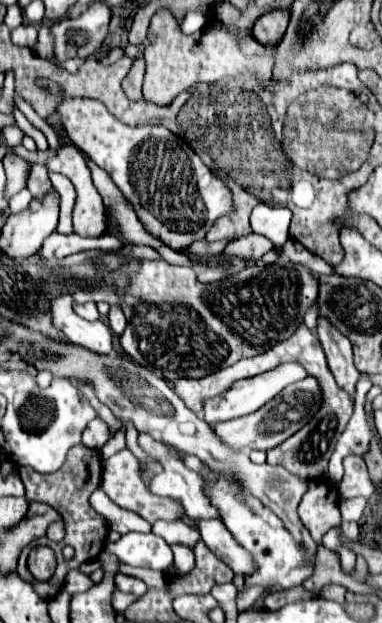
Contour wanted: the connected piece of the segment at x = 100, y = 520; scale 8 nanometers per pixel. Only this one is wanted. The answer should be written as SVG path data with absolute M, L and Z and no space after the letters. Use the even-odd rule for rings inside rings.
M78 443L78 445L74 445L74 449L70 449L70 453L66 455L66 461L64 461L62 469L58 469L58 473L38 473L30 467L20 467L20 477L22 477L22 483L26 487L26 499L28 501L40 501L40 503L46 503L46 505L54 507L56 511L60 511L64 515L64 521L66 521L66 537L60 543L42 543L42 545L52 547L54 553L56 553L56 559L58 559L58 567L46 583L34 579L32 573L28 571L26 559L28 559L30 551L24 549L22 555L20 555L20 561L18 561L18 575L24 581L30 581L34 585L34 591L38 591L38 595L48 601L48 599L56 597L58 591L62 589L62 583L64 583L64 577L66 577L66 567L68 569L78 569L82 563L98 559L98 555L104 551L104 541L106 541L106 535L108 535L108 521L106 521L106 517L96 513L92 509L90 501L88 501L92 491L102 481L100 453L98 453L98 449L86 449L86 445ZM64 545L72 545L76 549L76 555L74 555L72 561L66 561L62 557L62 547Z

